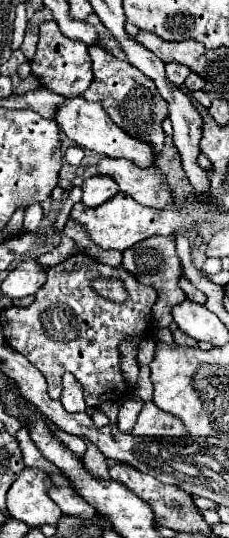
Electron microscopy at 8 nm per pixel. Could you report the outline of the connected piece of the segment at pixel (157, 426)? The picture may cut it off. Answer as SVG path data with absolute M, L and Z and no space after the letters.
M148 401L148 403L144 403L144 407L142 407L140 415L138 415L138 421L136 421L136 425L134 425L132 435L148 435L148 437L186 437L186 435L190 435L190 433L186 431L184 423L182 423L178 417L174 417L174 415L170 415L170 413L166 413L166 411L162 411L162 409L158 409L152 401Z

